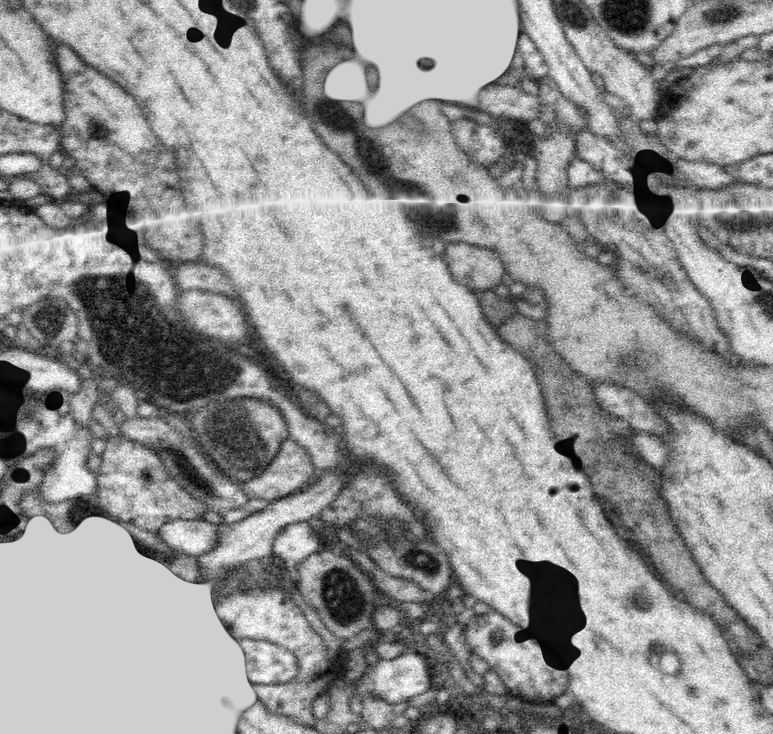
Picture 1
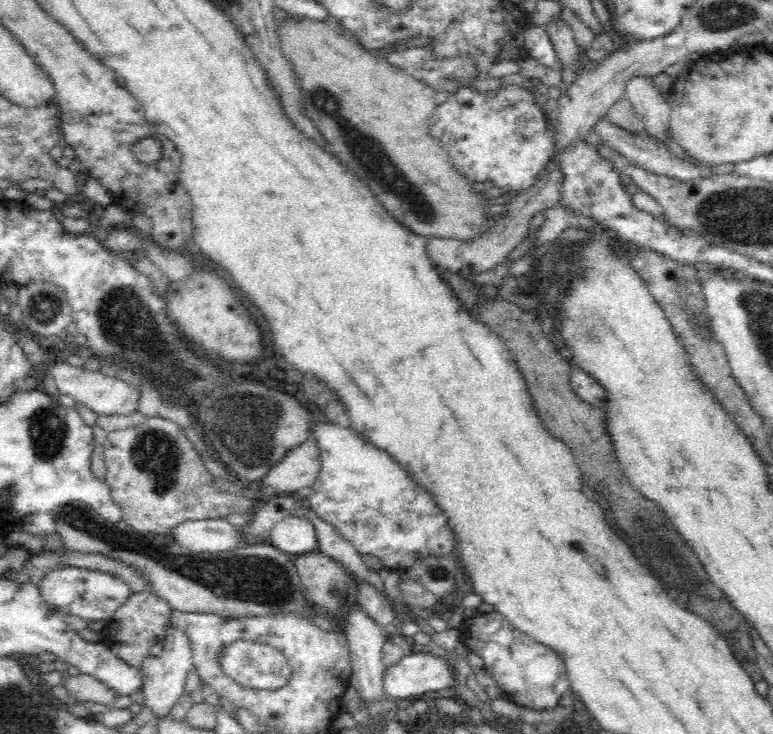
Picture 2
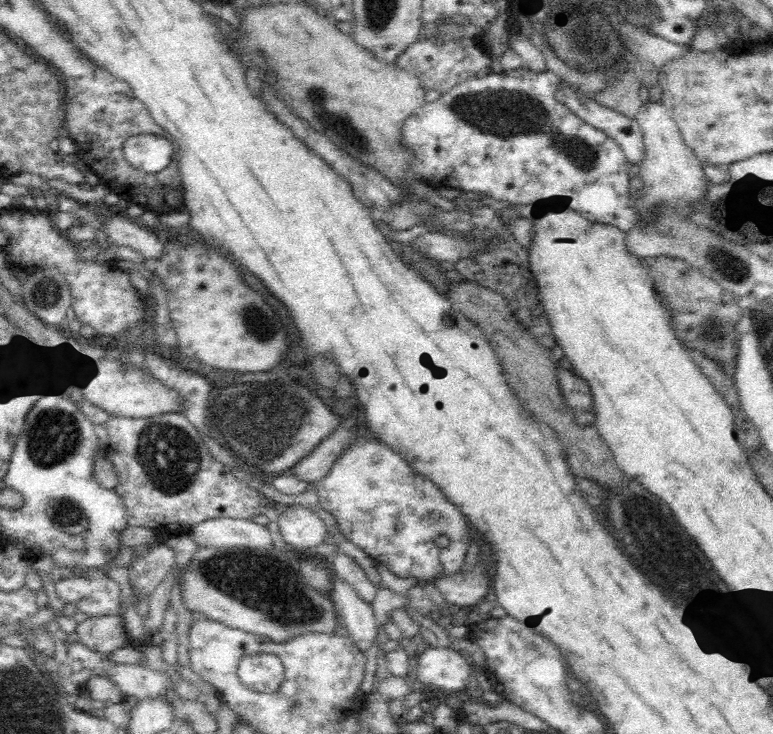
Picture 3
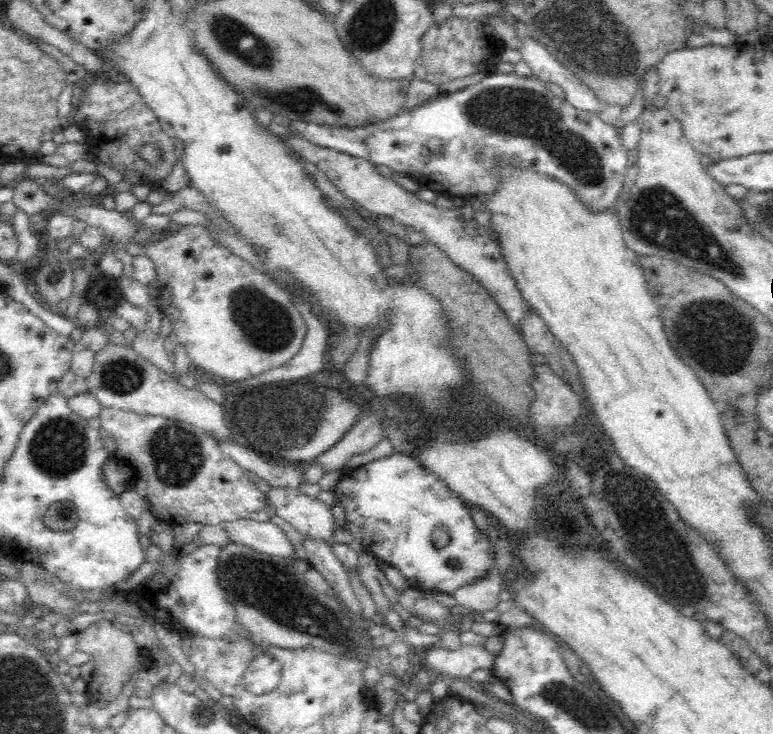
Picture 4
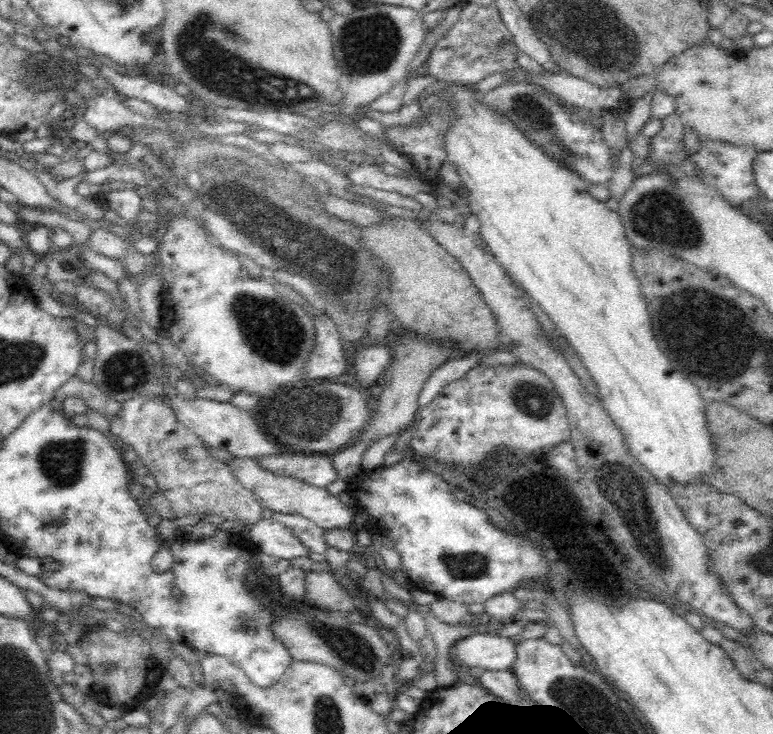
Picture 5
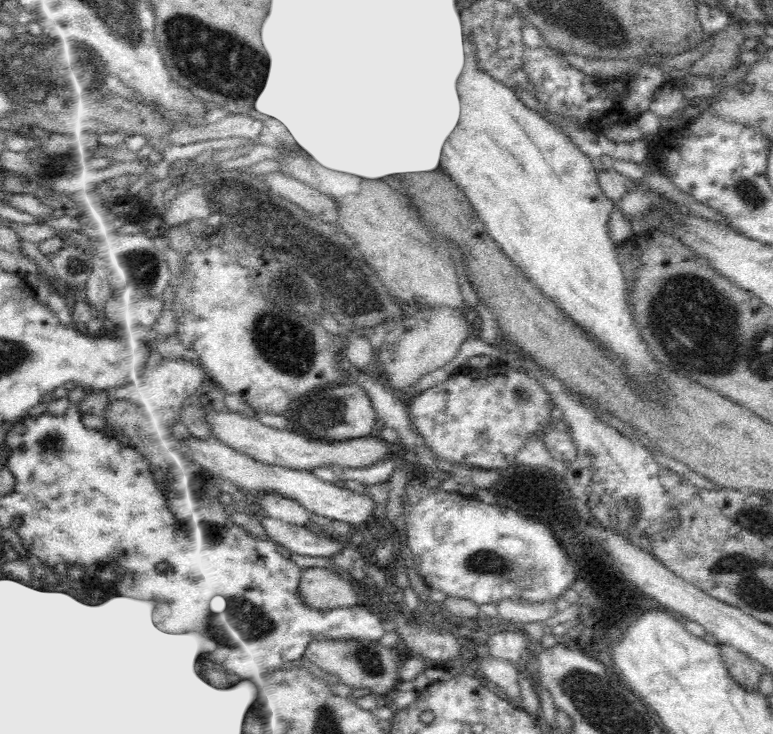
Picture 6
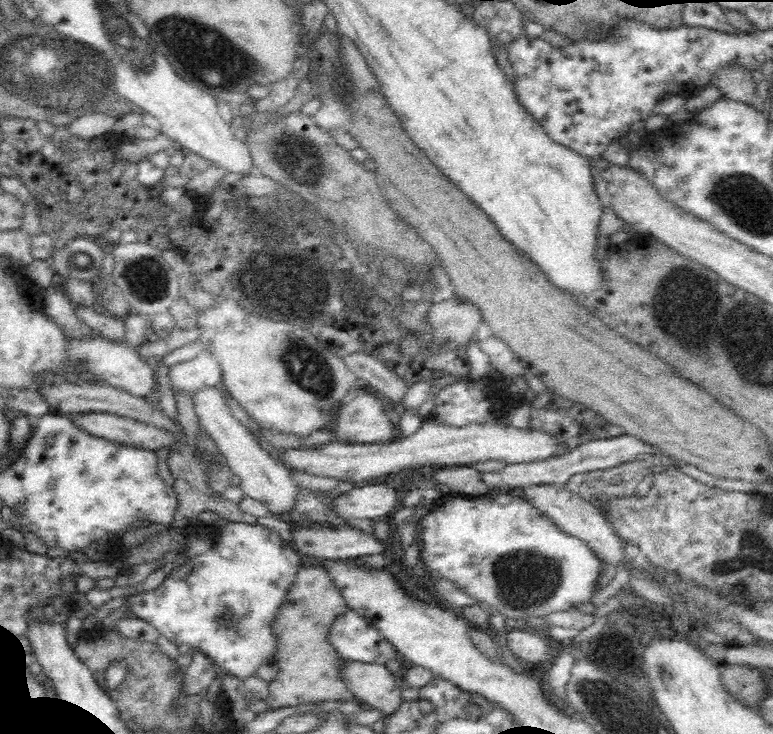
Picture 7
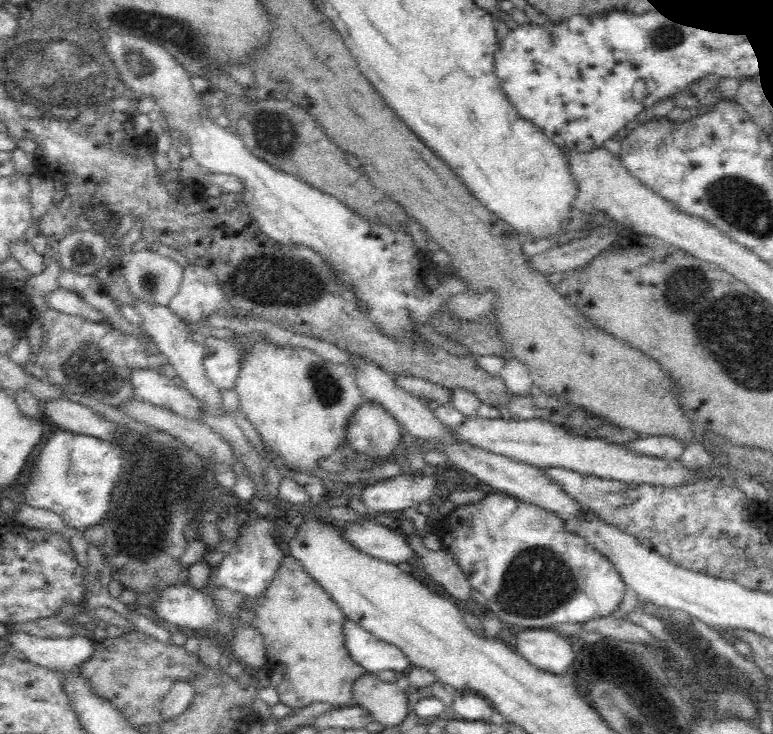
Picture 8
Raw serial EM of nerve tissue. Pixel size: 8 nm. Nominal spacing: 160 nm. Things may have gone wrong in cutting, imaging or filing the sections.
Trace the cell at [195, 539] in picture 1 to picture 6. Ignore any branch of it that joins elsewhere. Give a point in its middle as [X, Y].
[297, 539]

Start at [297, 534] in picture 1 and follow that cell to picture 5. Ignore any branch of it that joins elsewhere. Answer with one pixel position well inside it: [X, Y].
[288, 496]

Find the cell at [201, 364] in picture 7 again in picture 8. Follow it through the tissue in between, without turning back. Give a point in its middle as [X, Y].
[221, 359]

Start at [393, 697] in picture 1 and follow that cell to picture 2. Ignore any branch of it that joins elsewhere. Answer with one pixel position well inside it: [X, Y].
[415, 674]

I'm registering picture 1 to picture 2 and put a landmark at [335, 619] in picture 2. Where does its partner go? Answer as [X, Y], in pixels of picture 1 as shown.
[339, 619]

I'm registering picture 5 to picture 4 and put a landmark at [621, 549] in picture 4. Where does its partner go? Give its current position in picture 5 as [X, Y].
[621, 549]

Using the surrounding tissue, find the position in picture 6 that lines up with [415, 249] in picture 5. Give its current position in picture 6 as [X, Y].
[414, 246]

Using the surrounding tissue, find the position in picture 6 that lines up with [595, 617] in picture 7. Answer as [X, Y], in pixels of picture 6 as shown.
[594, 614]

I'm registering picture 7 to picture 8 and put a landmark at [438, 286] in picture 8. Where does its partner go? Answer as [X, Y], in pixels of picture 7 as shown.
[438, 286]

